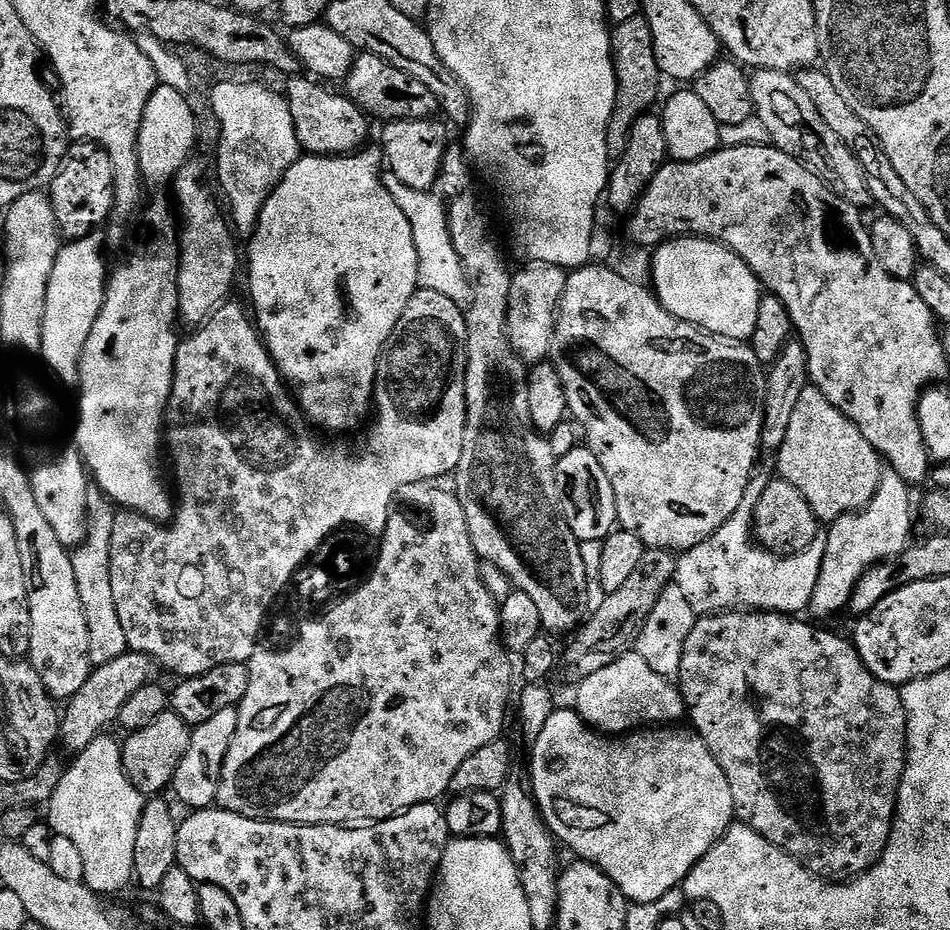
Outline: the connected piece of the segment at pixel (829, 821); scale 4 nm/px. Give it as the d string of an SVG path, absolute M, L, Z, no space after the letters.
M721 612L710 616L702 616L697 619L696 625L690 630L690 634L686 638L686 644L682 650L680 662L680 674L678 677L678 687L681 696L684 698L684 706L686 709L687 719L692 719L691 727L694 729L695 735L700 737L710 750L710 754L718 762L720 769L726 774L726 778L730 782L730 794L734 794L734 802L736 803L735 819L739 823L745 824L762 838L766 838L775 848L780 848L787 856L794 857L800 864L801 868L805 868L807 872L811 872L813 876L825 882L843 882L860 876L868 871L873 864L876 864L882 858L882 854L888 845L890 830L892 829L892 815L896 812L896 795L898 794L898 786L900 785L900 776L904 773L904 712L900 705L900 693L895 687L886 685L880 680L876 680L870 674L870 670L866 670L866 666L860 661L860 655L856 652L855 647L851 643L848 644L844 640L826 632L815 632L808 624L803 624L800 618L793 618L788 614L779 612L761 612L759 614L737 614L735 612Z

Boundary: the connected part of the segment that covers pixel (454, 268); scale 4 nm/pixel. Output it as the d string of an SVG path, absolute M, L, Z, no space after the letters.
M390 174L383 177L382 185L410 222L410 230L414 234L414 246L417 250L419 287L445 301L456 300L463 292L465 295L469 291L470 281L464 273L464 263L460 261L460 255L454 250L452 235L448 230L448 210L445 201L435 200L431 191L410 190Z

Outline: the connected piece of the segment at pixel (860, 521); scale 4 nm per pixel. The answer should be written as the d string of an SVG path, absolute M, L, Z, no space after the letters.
M888 470L881 475L880 484L872 500L859 512L831 521L832 528L826 535L826 554L822 558L822 568L818 570L817 581L810 603L810 612L816 616L832 616L844 612L848 599L862 574L876 567L884 560L893 560L899 552L909 547L912 504L908 501L909 487L895 472Z

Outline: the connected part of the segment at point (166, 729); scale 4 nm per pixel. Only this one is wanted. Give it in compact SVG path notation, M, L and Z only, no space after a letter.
M165 711L150 726L137 732L129 732L120 744L120 769L134 790L145 798L156 798L169 787L180 757L184 755L192 737L192 728L183 724L171 711Z

